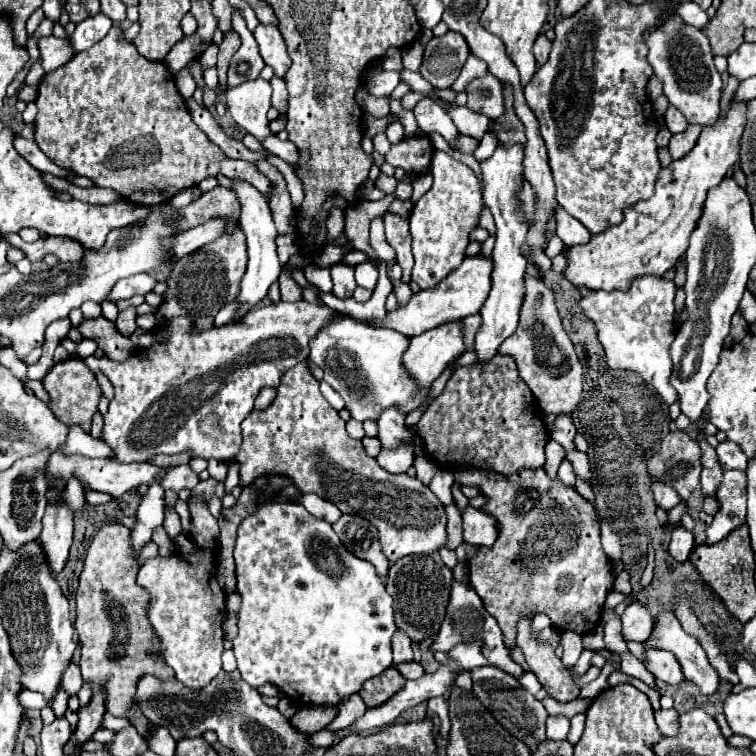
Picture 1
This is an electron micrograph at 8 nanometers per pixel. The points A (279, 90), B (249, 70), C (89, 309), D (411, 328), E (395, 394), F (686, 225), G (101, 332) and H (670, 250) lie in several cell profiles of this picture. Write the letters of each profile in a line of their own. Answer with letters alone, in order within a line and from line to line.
A
B
C
D
E
F H
G

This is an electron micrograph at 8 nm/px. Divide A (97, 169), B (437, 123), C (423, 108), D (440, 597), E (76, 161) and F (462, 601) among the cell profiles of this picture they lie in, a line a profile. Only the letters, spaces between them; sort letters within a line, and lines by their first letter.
A E
B C
D
F

